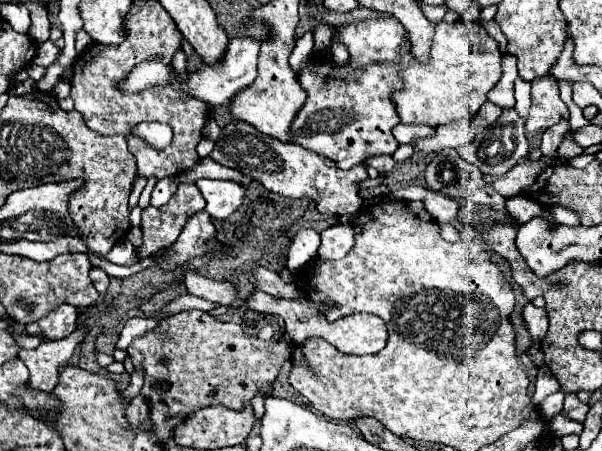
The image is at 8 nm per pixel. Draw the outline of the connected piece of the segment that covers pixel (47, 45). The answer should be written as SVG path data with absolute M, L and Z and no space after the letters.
M45 41L45 43L41 43L41 45L37 47L37 53L35 53L35 57L33 57L33 63L35 63L35 65L49 67L49 65L55 61L57 55L59 55L59 49L55 47L55 43Z

